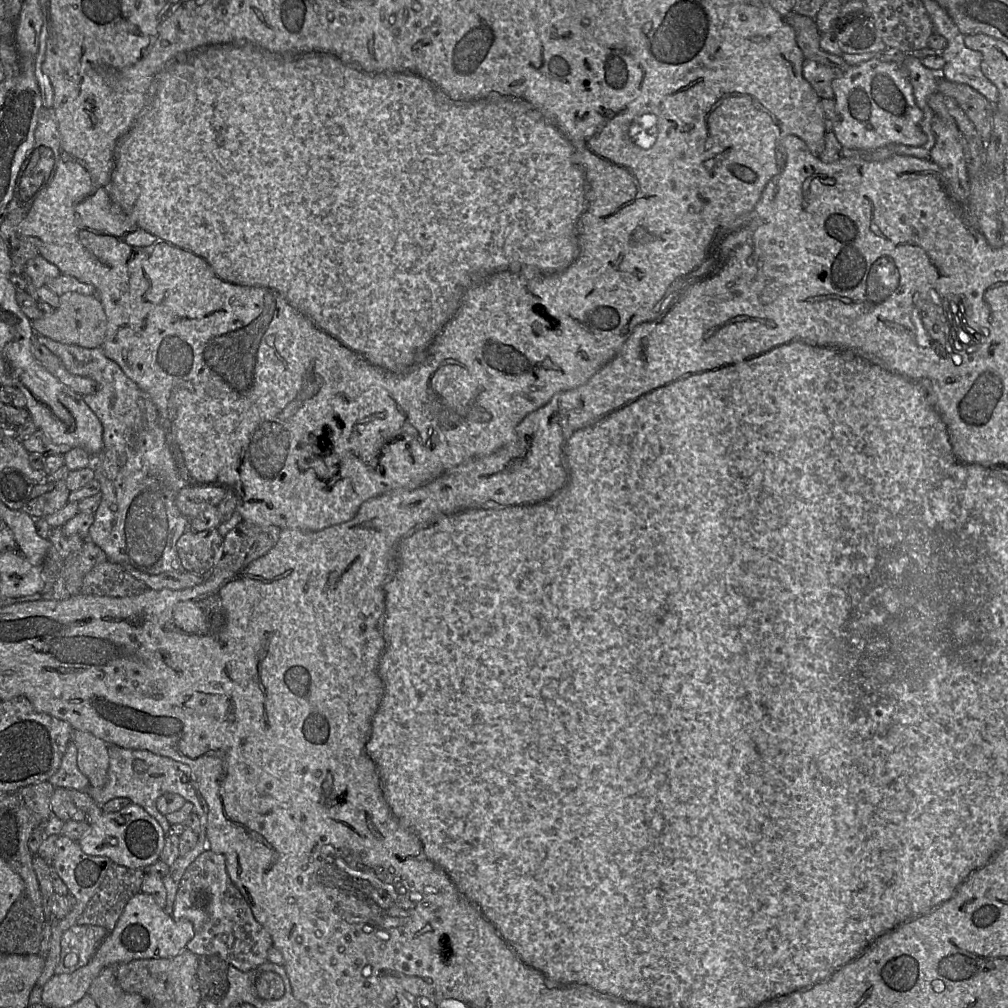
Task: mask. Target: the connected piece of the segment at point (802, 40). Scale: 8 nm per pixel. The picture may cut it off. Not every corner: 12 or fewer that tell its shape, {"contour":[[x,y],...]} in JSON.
{"contour":[[794,11],[782,18],[794,29],[806,59],[839,69],[850,67],[841,56],[820,48],[814,19]]}

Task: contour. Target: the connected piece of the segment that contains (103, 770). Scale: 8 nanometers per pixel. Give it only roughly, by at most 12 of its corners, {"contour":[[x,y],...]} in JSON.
{"contour":[[74,729],[77,765],[89,785],[108,779],[108,744]]}

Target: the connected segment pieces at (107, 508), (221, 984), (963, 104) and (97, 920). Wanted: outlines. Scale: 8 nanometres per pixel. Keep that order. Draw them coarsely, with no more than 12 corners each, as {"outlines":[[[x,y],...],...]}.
{"outlines":[[[35,332],[70,373],[103,448],[89,539],[148,574],[185,571],[190,520],[154,402],[105,355]],[[199,956],[201,999],[219,1003],[227,994],[229,964]],[[939,78],[987,144],[995,106],[965,84]],[[111,864],[77,919],[112,931],[145,870]]]}

